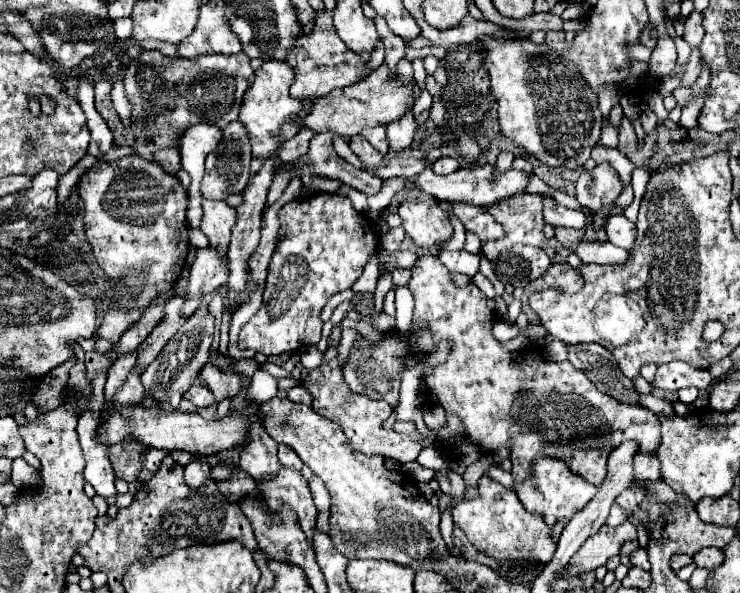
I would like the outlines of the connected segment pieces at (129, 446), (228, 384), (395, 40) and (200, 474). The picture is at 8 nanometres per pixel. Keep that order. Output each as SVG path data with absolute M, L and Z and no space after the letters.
M124 440L124 444L112 444L108 448L108 458L112 460L114 474L128 484L138 480L138 472L142 470L142 454L146 454L150 448L140 448L136 440Z
M210 362L200 370L200 376L206 382L206 386L212 390L216 402L224 400L226 396L236 396L244 386L250 384L250 376L226 374L226 372L222 372L220 368L216 368Z
M376 16L374 22L376 22L376 28L378 28L380 40L382 40L384 48L386 48L386 64L388 64L392 70L396 70L396 62L404 56L404 40L402 40L400 36L396 36L396 34L388 28L388 24L386 24L386 20L384 20L382 16Z
M204 458L192 460L188 466L184 466L184 480L190 488L200 488L210 478L210 466Z

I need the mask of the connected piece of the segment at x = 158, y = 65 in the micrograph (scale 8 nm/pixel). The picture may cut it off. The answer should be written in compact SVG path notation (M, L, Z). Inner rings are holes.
M158 50L142 52L126 70L124 86L126 94L132 102L142 102L146 106L146 112L154 116L154 124L148 130L140 126L132 126L128 132L124 130L120 116L112 108L110 102L110 90L106 92L106 82L100 80L94 84L96 90L96 110L106 120L108 128L114 134L114 142L118 146L132 146L134 152L146 160L156 160L168 174L176 174L180 170L180 160L176 150L176 138L180 132L184 132L188 126L206 122L216 126L226 126L228 122L238 118L240 104L244 98L244 92L252 86L252 80L256 78L250 58L240 52L236 56L200 56L196 60L184 60L184 58L168 58Z

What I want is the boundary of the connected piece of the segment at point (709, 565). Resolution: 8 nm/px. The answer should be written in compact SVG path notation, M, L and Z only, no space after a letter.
M702 548L698 554L694 554L696 568L706 568L708 572L714 572L724 562L724 552L720 548Z

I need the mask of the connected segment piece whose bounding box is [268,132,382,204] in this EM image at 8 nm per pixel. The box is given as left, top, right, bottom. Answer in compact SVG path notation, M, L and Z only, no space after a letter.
M332 132L314 134L314 138L310 140L308 152L306 152L302 158L298 158L296 162L292 162L292 166L286 164L288 168L286 168L286 170L280 170L280 172L276 174L276 178L274 178L274 182L272 182L272 188L270 188L270 192L268 192L268 204L276 202L276 200L282 196L284 188L288 186L288 182L290 182L294 176L324 176L324 178L338 178L338 180L342 180L344 184L348 184L348 186L352 186L352 188L356 188L356 190L360 190L360 192L364 192L364 194L374 194L374 192L380 190L382 180L376 178L376 176L370 176L370 174L368 174L366 170L362 170L362 168L354 168L354 166L348 164L344 158L340 158L340 156L334 152L332 138L334 138Z

